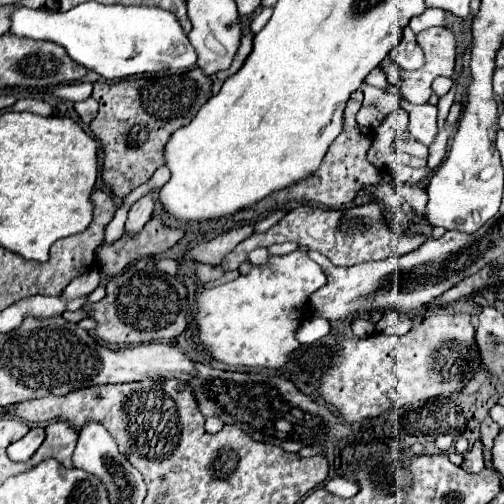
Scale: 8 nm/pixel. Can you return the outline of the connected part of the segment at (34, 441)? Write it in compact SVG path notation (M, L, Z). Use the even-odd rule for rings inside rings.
M32 428L24 438L8 446L8 456L18 462L28 462L44 442L44 428Z

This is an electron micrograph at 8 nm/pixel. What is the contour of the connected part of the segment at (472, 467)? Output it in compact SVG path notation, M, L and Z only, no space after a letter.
M476 440L474 446L464 454L462 466L468 472L480 472L484 468L484 460L482 460L482 440Z

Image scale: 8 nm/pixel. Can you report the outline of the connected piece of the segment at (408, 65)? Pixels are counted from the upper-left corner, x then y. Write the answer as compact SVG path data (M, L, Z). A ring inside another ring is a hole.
M410 26L404 28L402 38L398 46L390 52L390 58L402 68L402 70L420 70L424 66L424 52L416 42L416 34L410 30Z

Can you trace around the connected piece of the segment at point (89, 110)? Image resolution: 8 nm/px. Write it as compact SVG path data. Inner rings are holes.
M88 98L88 100L84 100L84 102L76 102L76 104L74 104L74 110L76 110L78 116L82 118L82 122L90 124L92 118L96 116L96 112L98 112L98 102L96 102L94 98Z

